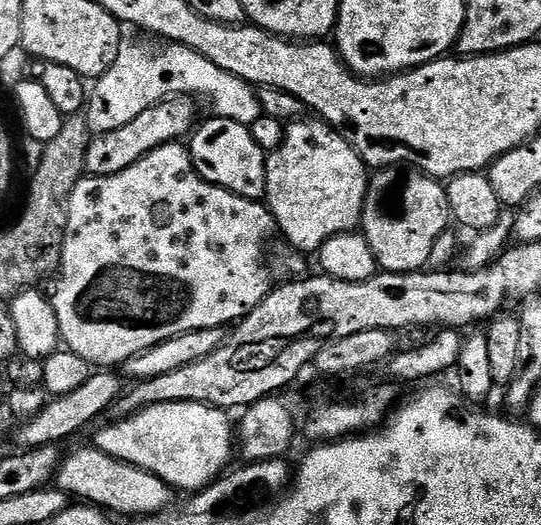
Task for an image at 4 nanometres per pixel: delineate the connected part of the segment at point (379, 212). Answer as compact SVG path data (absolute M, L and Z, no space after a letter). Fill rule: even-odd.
M382 167L375 173L378 174L375 177L373 174L366 182L360 232L366 238L368 247L372 247L379 270L387 273L417 273L425 270L436 239L447 232L446 221L451 220L445 184L439 178L429 177L413 167Z

